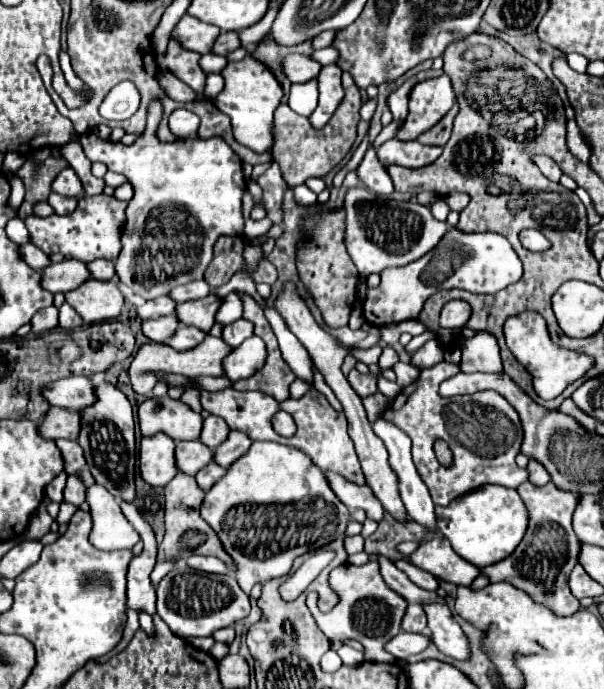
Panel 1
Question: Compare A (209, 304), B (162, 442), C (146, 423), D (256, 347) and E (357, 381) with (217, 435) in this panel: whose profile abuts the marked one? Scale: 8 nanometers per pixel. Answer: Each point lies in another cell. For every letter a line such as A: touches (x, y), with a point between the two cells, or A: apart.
A: apart
B: apart
C: touches (201, 428)
D: apart
E: apart

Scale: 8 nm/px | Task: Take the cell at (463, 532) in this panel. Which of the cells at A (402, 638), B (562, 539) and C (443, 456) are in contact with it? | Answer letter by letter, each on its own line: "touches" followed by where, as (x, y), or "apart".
A: apart
B: touches (523, 533)
C: apart

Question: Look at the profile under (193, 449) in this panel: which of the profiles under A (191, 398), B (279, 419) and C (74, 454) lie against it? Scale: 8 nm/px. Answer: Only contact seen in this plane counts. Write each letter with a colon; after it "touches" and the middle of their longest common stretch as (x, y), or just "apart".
A: apart
B: apart
C: apart

